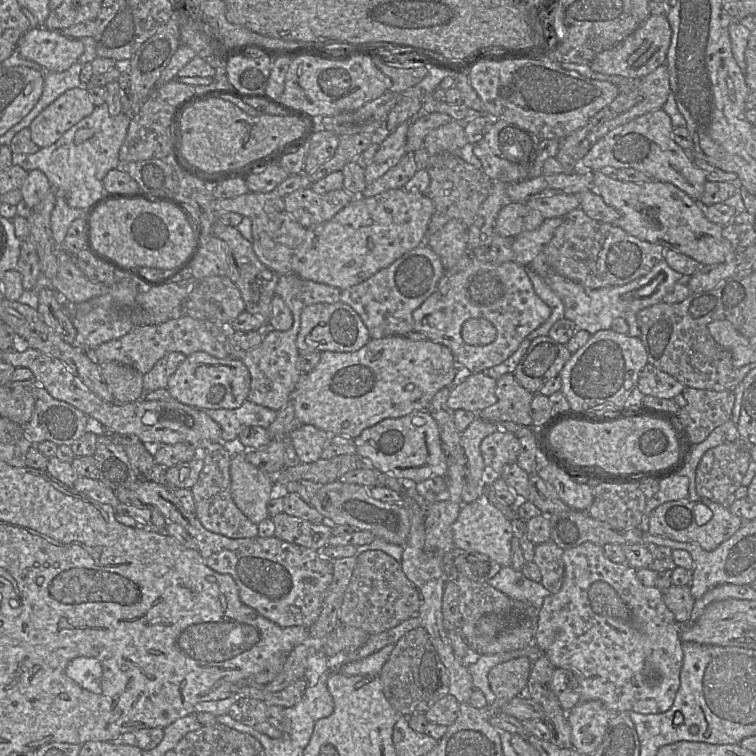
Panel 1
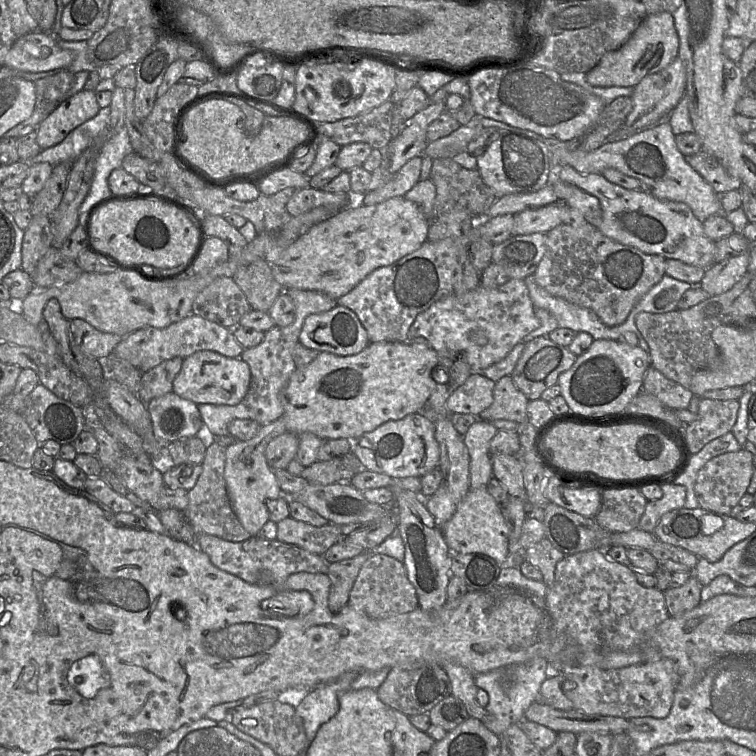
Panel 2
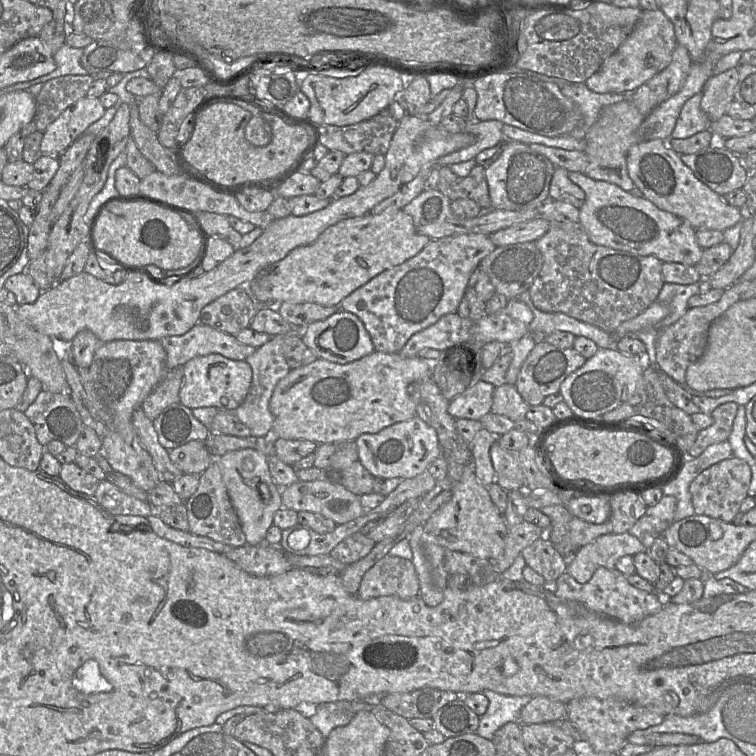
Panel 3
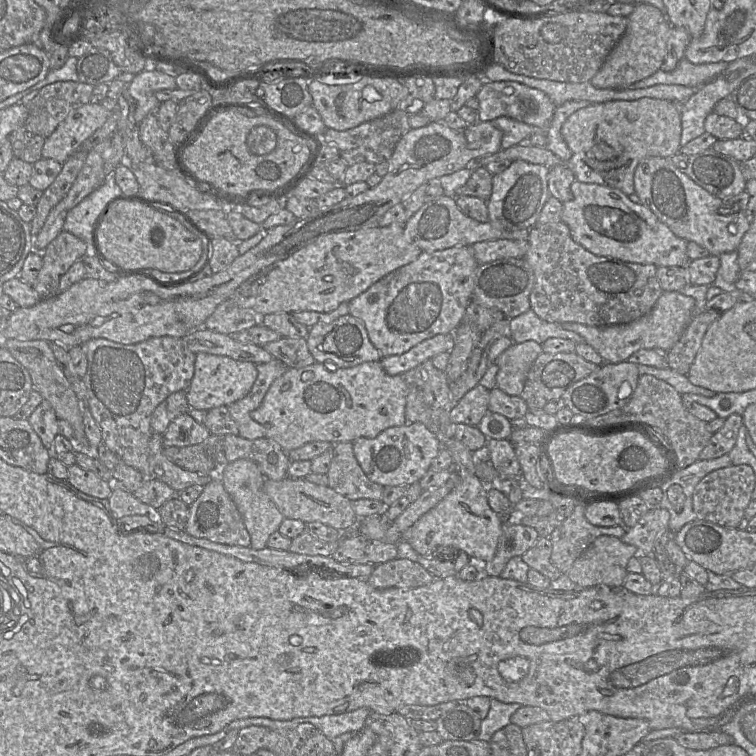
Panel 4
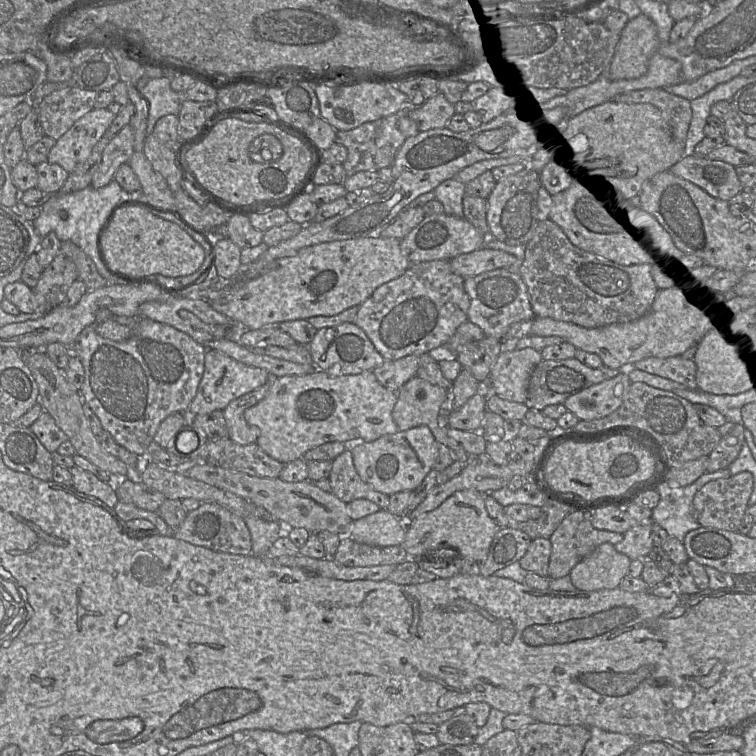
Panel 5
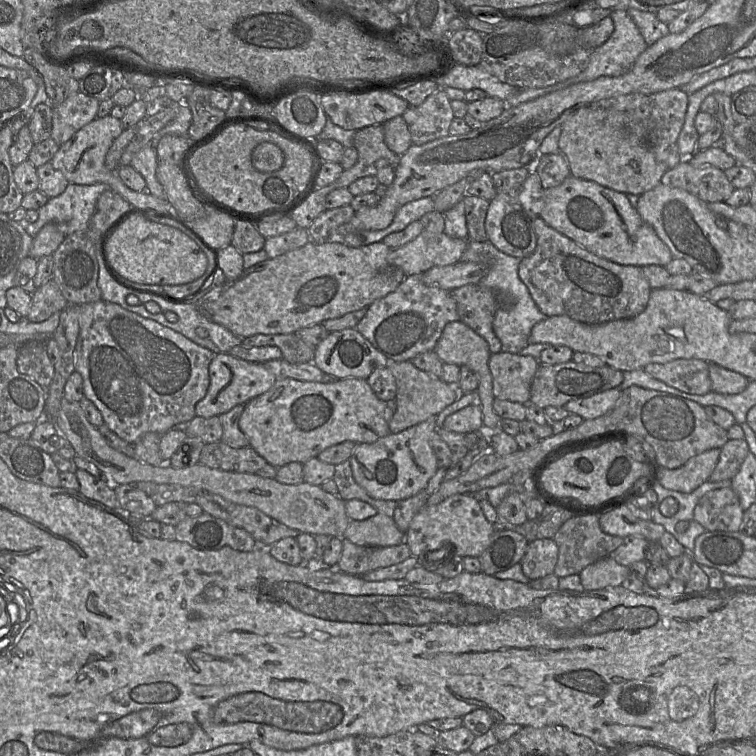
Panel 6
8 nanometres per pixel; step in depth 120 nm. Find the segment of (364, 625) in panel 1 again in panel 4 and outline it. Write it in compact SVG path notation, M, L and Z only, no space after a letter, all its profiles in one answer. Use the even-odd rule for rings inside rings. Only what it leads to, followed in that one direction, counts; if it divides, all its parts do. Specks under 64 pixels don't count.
M396 558L376 565L367 582L376 589L417 588L435 579L418 562Z

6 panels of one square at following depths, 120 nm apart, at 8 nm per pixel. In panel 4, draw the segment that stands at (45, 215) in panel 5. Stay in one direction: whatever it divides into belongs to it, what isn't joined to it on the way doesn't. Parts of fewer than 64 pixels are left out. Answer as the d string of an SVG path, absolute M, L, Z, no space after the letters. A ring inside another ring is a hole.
M114 173L107 176L99 188L67 213L63 230L83 240L94 255L94 232L97 223L107 207L122 196L124 194Z

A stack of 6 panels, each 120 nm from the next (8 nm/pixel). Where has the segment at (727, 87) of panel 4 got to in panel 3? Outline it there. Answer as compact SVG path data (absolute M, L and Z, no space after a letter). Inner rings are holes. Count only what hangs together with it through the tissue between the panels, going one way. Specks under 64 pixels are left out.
M701 91L684 103L672 132L673 139L686 139L709 129L711 121L701 108L702 96Z

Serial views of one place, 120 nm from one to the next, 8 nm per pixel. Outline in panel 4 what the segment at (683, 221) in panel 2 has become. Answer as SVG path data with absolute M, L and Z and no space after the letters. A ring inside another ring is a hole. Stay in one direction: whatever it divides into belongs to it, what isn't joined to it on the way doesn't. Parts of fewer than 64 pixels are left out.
M577 179L571 185L573 199L563 203L562 221L568 225L573 240L597 256L610 256L625 262L653 264L655 266L687 267L688 241L677 237L669 227L645 205L633 202L617 188L595 183L583 183Z

